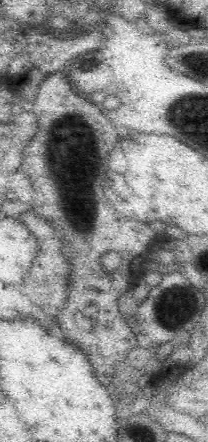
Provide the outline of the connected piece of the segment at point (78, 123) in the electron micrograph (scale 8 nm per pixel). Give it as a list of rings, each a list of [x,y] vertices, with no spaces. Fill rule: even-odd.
[[[61,71],[49,73],[39,83],[39,89],[27,107],[37,115],[37,133],[25,147],[25,153],[43,155],[47,177],[57,187],[55,191],[59,195],[59,203],[65,213],[73,215],[73,219],[67,219],[67,215],[61,217],[61,213],[55,219],[47,217],[55,228],[59,225],[62,243],[57,248],[72,265],[68,277],[68,300],[63,309],[53,313],[58,333],[83,350],[95,375],[107,387],[111,383],[107,379],[113,379],[111,375],[115,375],[115,363],[125,361],[125,353],[137,344],[135,332],[131,332],[133,327],[121,325],[123,317],[117,311],[117,299],[131,285],[131,273],[150,265],[149,245],[158,236],[153,228],[145,225],[146,222],[137,227],[137,221],[133,225],[128,218],[121,219],[120,213],[109,205],[109,201],[101,199],[109,151],[119,141],[119,135],[125,135],[103,113],[103,108],[78,92]],[[89,311],[111,311],[109,315],[113,317],[103,319],[109,325],[86,325],[82,319]]]

